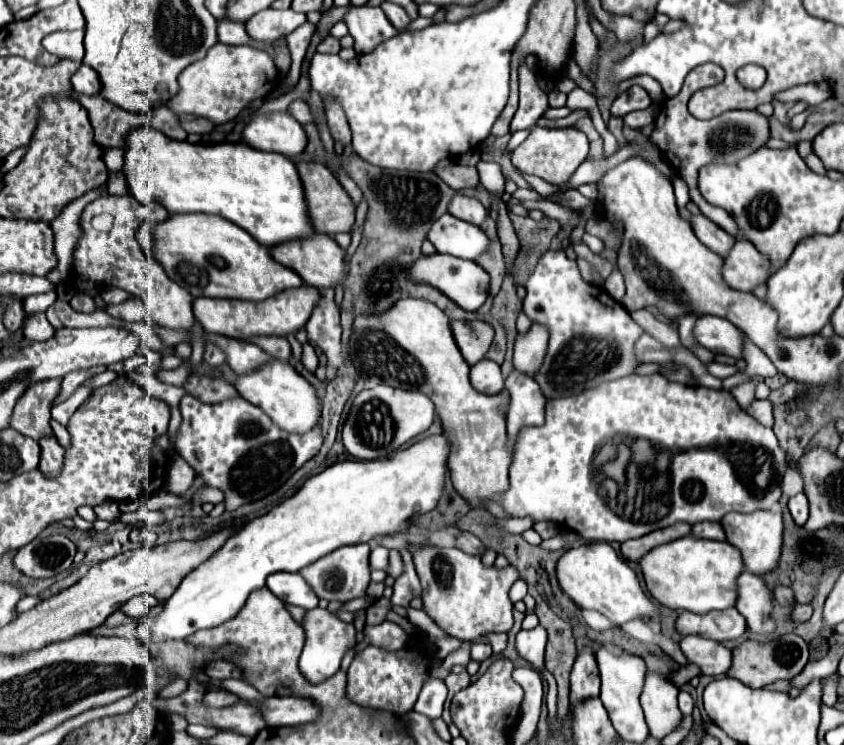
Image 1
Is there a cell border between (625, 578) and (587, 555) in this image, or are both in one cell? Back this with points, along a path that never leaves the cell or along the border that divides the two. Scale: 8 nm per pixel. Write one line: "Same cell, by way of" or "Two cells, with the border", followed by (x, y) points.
Same cell, by way of (608, 560)

